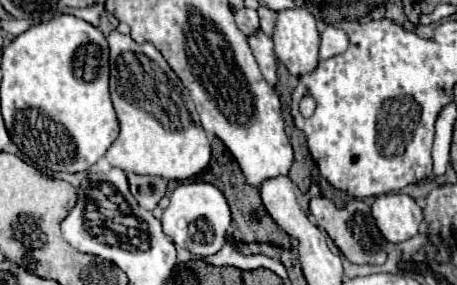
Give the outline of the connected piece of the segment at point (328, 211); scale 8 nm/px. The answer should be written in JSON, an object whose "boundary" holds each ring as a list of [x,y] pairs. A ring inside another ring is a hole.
{"boundary":[[[318,196],[310,200],[310,212],[316,220],[316,226],[324,228],[332,242],[340,248],[340,252],[352,262],[352,264],[384,264],[386,262],[386,250],[388,242],[380,234],[380,230],[374,224],[374,218],[370,214],[370,202],[366,200],[352,200],[342,208],[336,208],[328,198]]]}

